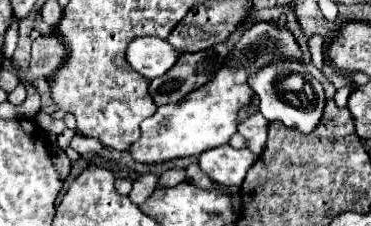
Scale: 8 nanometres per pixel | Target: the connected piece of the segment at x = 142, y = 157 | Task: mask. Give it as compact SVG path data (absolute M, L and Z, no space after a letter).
M256 22L248 26L236 46L230 50L226 64L218 70L216 78L188 94L188 98L184 100L160 106L154 116L142 122L142 136L136 144L130 146L132 158L140 164L164 164L174 158L200 156L210 148L226 144L236 134L238 110L246 106L254 94L246 80L248 72L256 72L274 58L282 56L300 60L300 48L286 28L280 30L276 24L270 22Z

